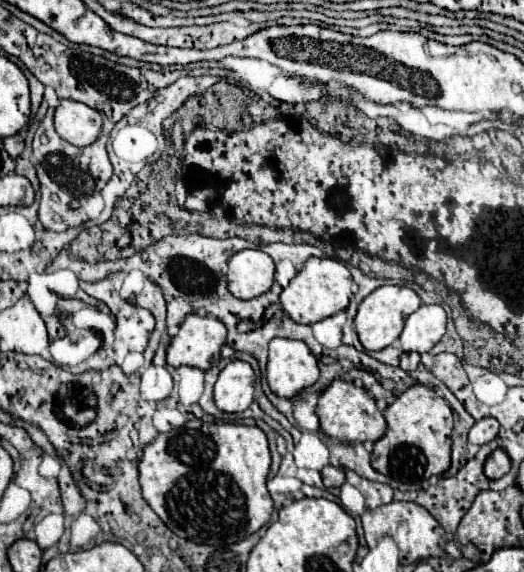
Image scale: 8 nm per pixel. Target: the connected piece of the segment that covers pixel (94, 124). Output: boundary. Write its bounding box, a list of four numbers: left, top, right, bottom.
[54,100,102,148]

